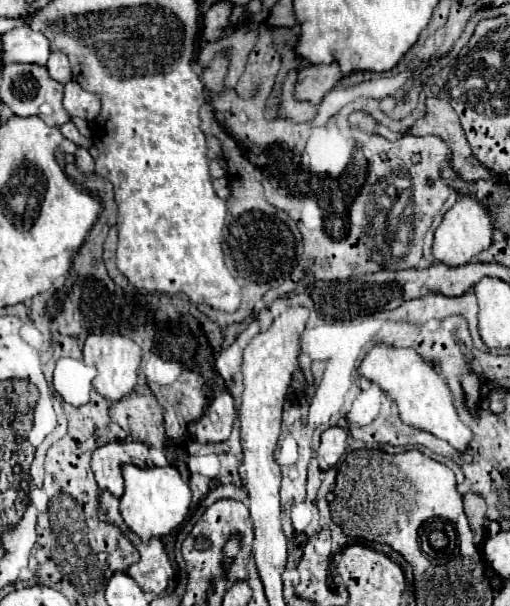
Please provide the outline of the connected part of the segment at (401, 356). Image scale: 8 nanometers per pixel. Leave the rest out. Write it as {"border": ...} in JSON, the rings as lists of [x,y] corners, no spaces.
{"border":[[[375,345],[367,357],[361,361],[359,373],[379,385],[395,403],[399,409],[399,417],[403,423],[419,429],[429,431],[435,437],[447,441],[455,451],[465,451],[473,441],[473,431],[459,419],[451,391],[441,375],[423,361],[413,349],[395,349],[389,345]]]}

